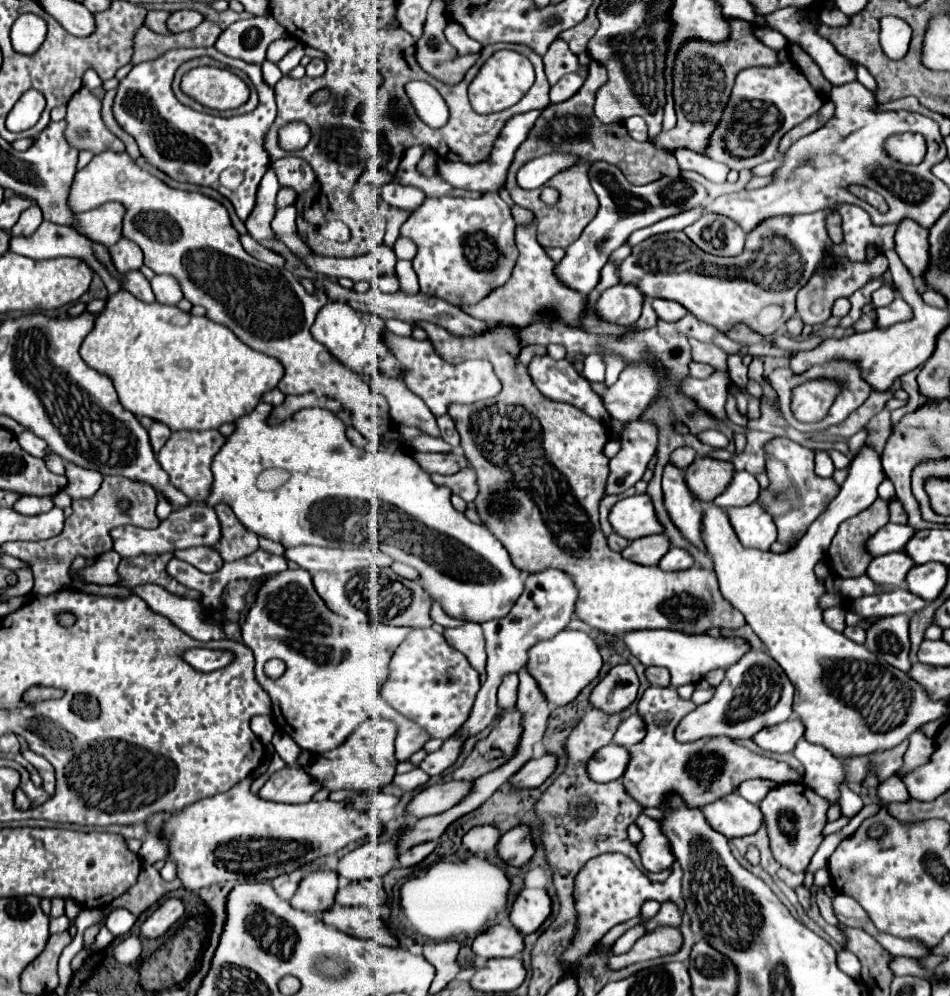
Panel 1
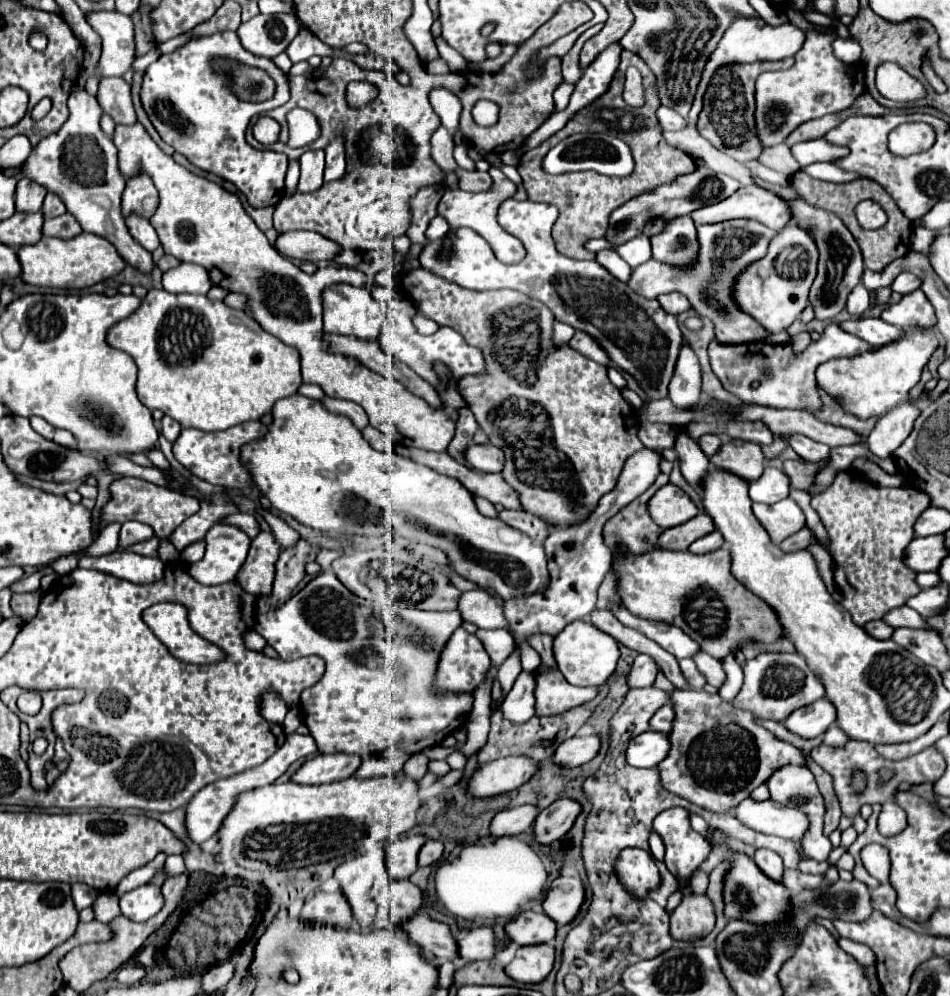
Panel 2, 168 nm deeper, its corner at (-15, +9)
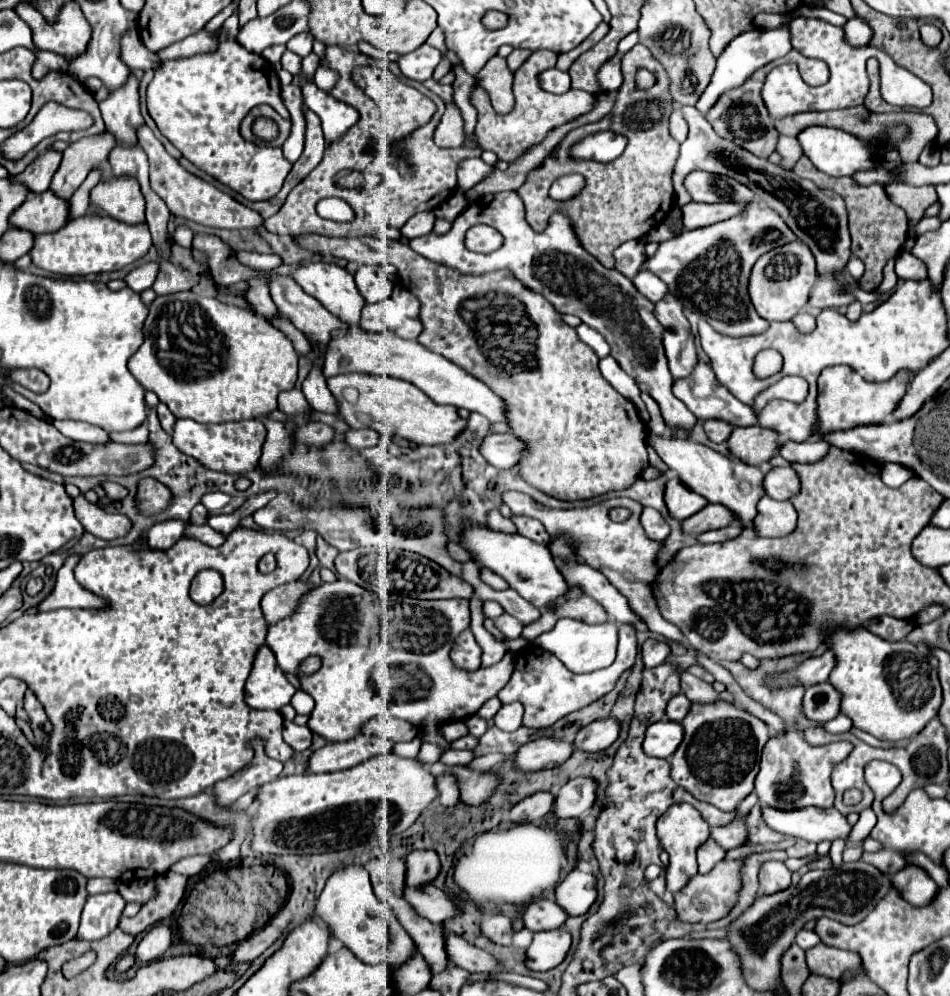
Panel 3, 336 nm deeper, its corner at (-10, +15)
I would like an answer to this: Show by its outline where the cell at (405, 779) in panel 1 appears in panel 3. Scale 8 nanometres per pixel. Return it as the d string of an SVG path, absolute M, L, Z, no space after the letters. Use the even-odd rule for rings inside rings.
M448 750L440 756L440 762L446 766L462 766L462 764L468 764L472 758L474 756L470 750Z

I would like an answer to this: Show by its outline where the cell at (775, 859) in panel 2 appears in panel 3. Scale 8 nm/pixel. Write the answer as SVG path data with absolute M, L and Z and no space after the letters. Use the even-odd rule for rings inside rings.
M768 860L760 866L760 872L758 872L758 878L760 878L760 888L764 894L770 894L770 892L778 892L782 888L788 888L790 886L790 870L786 868L784 862L780 860Z

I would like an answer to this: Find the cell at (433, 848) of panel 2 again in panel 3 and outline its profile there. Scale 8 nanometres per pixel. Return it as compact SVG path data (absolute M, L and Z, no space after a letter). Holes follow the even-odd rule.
M412 850L406 856L406 882L410 886L420 886L432 882L440 872L440 860L436 850Z

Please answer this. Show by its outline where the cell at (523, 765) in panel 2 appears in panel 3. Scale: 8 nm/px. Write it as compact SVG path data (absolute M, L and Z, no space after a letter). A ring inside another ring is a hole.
M540 738L534 742L524 744L514 756L514 768L520 772L536 772L544 768L554 768L570 758L574 752L572 742L568 740L554 740L554 738Z

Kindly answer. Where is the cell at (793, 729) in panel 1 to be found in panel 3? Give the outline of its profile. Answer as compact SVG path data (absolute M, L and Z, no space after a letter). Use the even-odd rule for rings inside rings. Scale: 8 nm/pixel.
M816 684L814 688L808 688L802 698L802 712L808 720L826 724L840 712L840 696L834 692L832 684Z

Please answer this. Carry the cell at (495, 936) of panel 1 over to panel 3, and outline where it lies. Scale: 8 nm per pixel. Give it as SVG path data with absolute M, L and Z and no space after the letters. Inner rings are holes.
M536 900L528 904L522 914L524 928L532 932L546 932L560 928L566 918L568 918L566 912L562 912L558 904L554 904L554 900Z

